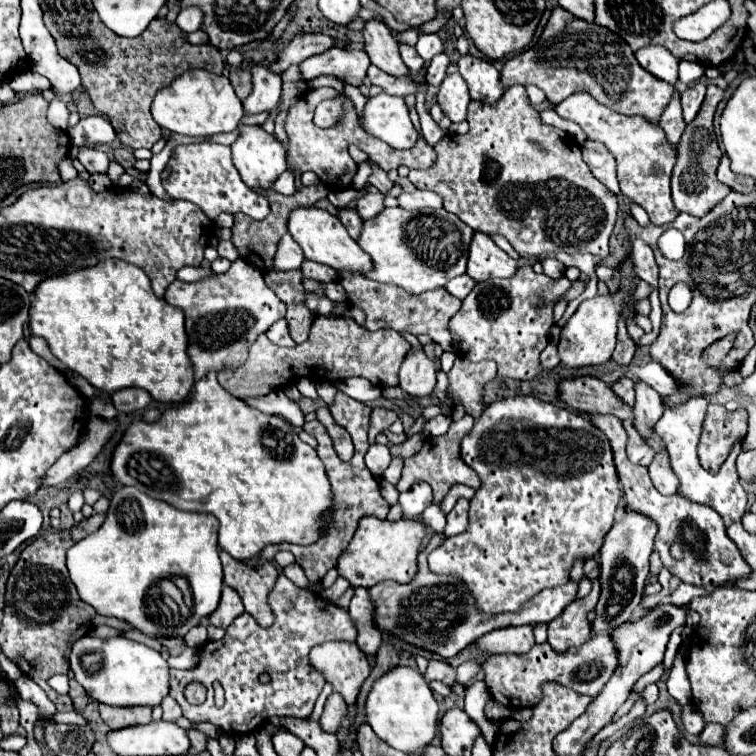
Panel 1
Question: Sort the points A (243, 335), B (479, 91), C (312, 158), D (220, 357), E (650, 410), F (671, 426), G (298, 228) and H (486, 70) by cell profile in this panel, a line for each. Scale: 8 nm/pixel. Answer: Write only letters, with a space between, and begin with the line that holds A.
A D
B H
C
E
F
G

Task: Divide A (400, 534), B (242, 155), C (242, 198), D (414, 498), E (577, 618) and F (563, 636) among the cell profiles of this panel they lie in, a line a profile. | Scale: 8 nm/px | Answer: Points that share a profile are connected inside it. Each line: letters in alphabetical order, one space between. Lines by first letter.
A
B
C
D
E F

